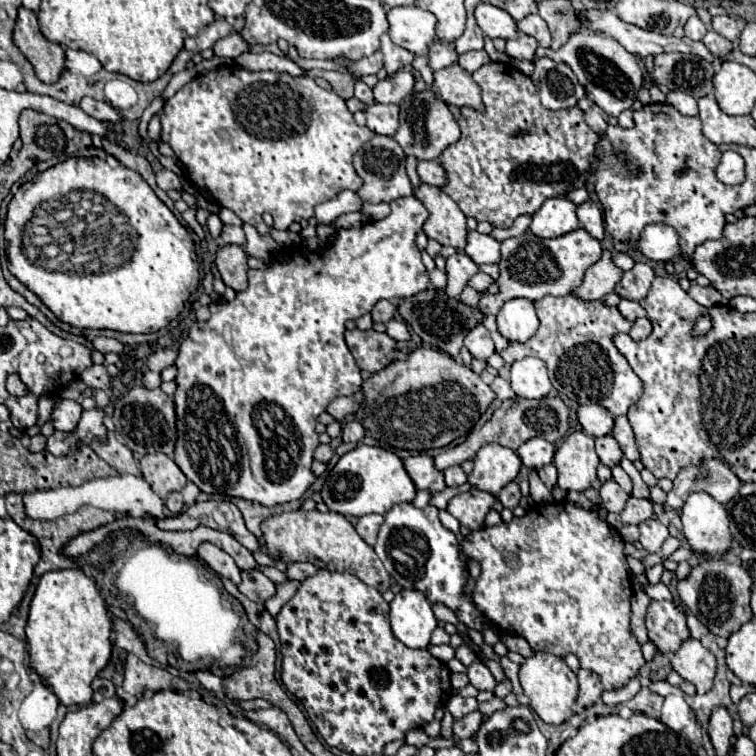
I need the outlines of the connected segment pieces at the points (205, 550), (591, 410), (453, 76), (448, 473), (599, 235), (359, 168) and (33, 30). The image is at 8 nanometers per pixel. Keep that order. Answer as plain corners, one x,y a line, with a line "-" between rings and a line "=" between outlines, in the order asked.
203,542
197,550
197,556
211,568
215,570
221,578
229,578
233,584
241,584
241,570
237,568
237,564
233,562
233,558
223,552
221,548
217,548
215,544
=
585,404
577,408
577,418
589,436
605,436
613,428
613,416
599,404
=
451,64
447,68
441,68
439,72
433,72
431,90
449,106
471,106
475,110
483,110
479,86
459,64
=
461,466
447,468
447,470
443,472
443,476
445,476
445,484
447,484
449,488
457,488
457,486
461,486
461,484
467,482
467,474
461,470
=
585,202
577,208
577,218
581,222
581,228
585,228
595,240
603,240
603,214
593,202
=
375,136
371,142
363,144
353,156
353,168
363,178
363,186
357,192
363,202
379,204
379,202
391,202
395,198
413,194
413,186
405,174
405,154
393,138
=
19,8
17,24
13,28
13,42
33,64
39,80
45,84
57,82
59,74
65,70
65,50
41,34
37,16
27,8

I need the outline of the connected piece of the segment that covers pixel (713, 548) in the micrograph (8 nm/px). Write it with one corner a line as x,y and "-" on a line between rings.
693,492
681,508
683,536
693,552
721,558
733,542
725,508
705,492

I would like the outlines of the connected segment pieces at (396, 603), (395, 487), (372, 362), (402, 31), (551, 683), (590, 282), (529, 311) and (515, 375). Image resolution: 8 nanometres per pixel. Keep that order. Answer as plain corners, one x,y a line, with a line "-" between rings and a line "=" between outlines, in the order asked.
401,590
389,604
393,636
407,648
427,648
437,620
431,602
419,590
=
359,444
355,450
343,454
321,488
321,498
329,510
355,518
373,512
385,516
395,504
411,502
415,494
417,490
411,478
407,476
403,462
391,450
373,448
365,444
=
349,330
345,332
345,342
359,368
371,374
383,370
391,362
391,354
395,354
395,340
385,332
=
419,6
389,8
387,20
391,40
413,54
427,52
427,46
435,40
437,20
431,12
421,10
=
535,652
533,656
525,658
519,670
519,682
525,692
525,696
531,700
531,708
537,712
537,716
545,724
561,724
573,716
573,704
577,698
577,676
569,670
563,658
547,652
=
609,250
603,252
601,260
593,264
583,278
583,284
575,288
571,296
579,296
581,300
601,300
609,292
613,292
615,284
621,280
621,270
613,264
613,256
=
515,298
505,302
497,314
497,332
509,342
527,342
539,328
535,306
531,300
=
523,358
511,366
511,388
521,398
543,398
553,386
547,376
547,368
539,358

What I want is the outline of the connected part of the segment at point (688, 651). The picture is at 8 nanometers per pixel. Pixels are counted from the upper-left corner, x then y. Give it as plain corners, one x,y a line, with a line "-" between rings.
685,640
681,648
671,654
671,664
685,680
695,684
697,694
703,694
713,686
717,662
699,640

